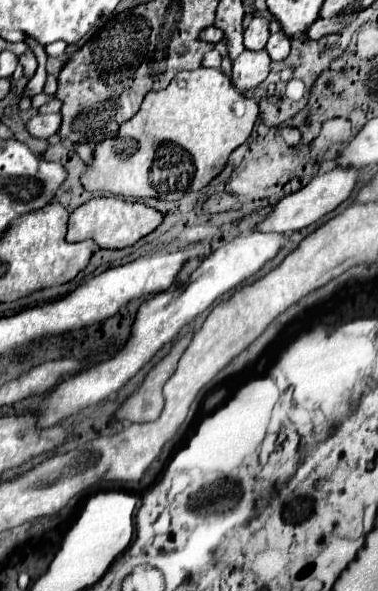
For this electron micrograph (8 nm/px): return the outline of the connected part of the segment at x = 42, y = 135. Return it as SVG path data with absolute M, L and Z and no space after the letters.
M37 114L33 116L29 122L27 122L27 132L33 136L33 138L39 138L39 140L47 140L49 136L57 134L61 126L61 116L59 114Z

